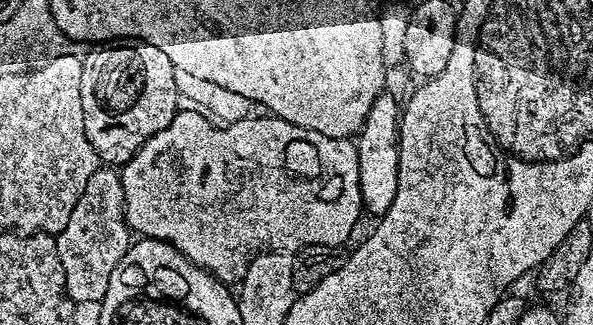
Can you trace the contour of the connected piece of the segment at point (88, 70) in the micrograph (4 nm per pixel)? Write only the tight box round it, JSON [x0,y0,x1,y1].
[81,36,181,166]

